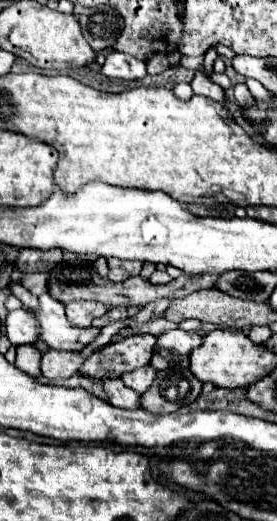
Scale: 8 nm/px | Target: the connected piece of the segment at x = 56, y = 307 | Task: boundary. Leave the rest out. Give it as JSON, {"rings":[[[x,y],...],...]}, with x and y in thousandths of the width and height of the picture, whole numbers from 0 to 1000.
{"rings":[[[173,564],[137,568],[137,595],[101,595],[130,607],[137,630],[144,630],[144,653],[173,660],[173,668],[202,672],[296,672],[318,656],[332,656],[354,645],[354,630],[274,630],[253,626],[231,603],[231,587]]]}

